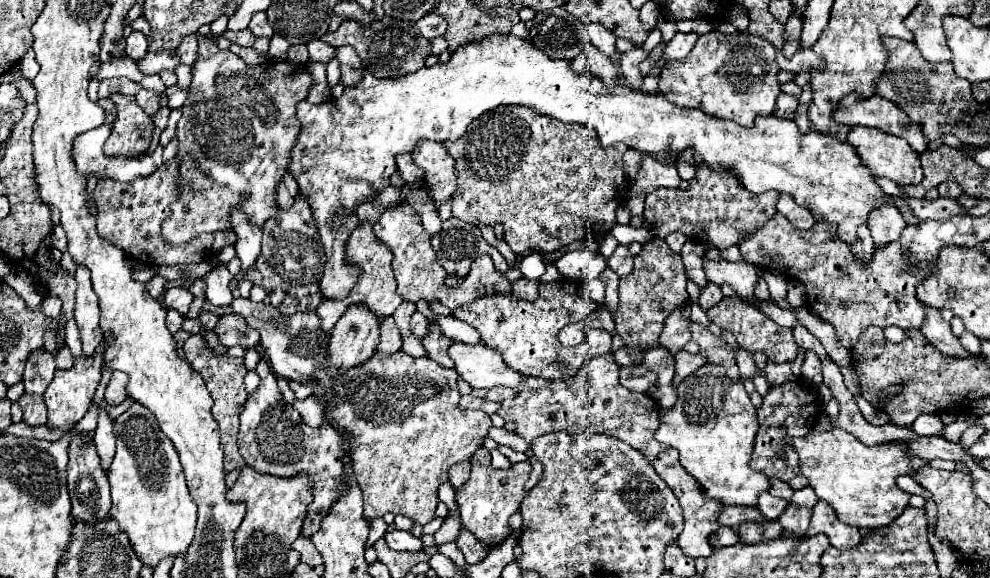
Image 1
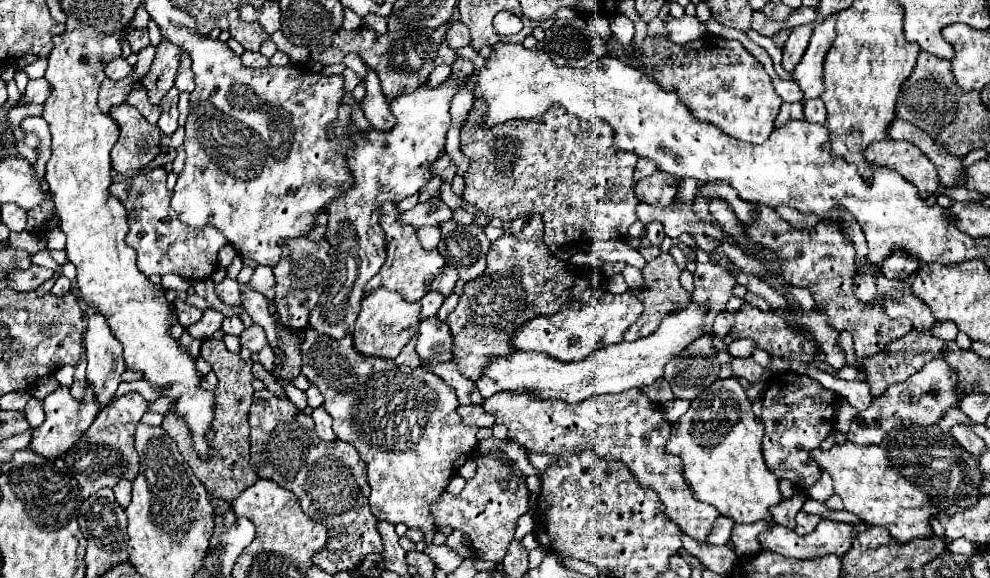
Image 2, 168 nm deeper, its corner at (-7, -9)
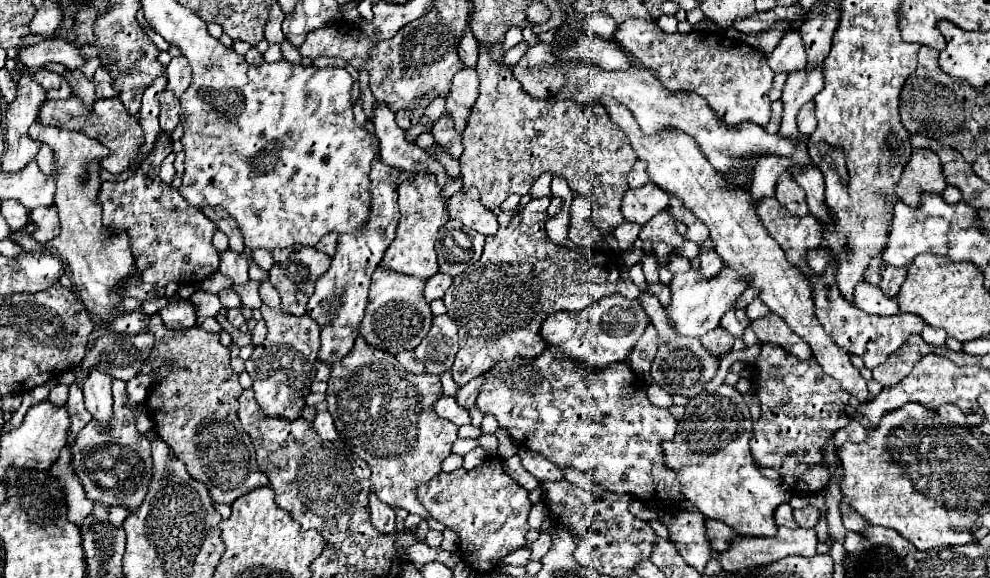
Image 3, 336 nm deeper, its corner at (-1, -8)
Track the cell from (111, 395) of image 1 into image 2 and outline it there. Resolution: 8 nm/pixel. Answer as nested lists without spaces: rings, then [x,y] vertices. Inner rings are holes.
[[[135,391],[115,399],[109,407],[103,407],[99,411],[99,415],[91,423],[91,427],[85,431],[85,437],[81,437],[65,453],[63,461],[67,463],[73,477],[79,481],[79,489],[81,489],[83,497],[93,495],[93,491],[99,491],[101,487],[113,487],[123,477],[133,481],[133,475],[137,475],[137,471],[139,471],[139,459],[137,459],[137,451],[133,447],[133,435],[135,435],[135,425],[141,421],[141,417],[147,409],[165,415],[169,411],[169,403],[165,403],[165,399],[147,403]]]

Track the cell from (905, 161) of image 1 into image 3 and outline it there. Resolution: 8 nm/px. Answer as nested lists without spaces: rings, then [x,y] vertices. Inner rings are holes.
[[[915,150],[897,186],[899,198],[911,208],[919,208],[919,198],[923,192],[941,194],[945,188],[947,182],[939,156],[931,150]]]

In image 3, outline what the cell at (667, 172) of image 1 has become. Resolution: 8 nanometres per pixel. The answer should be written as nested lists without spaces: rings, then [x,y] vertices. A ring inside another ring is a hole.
[[[647,184],[639,190],[627,190],[623,196],[623,218],[633,224],[647,224],[655,214],[663,212],[667,208],[669,194],[665,190],[659,190],[657,184]]]

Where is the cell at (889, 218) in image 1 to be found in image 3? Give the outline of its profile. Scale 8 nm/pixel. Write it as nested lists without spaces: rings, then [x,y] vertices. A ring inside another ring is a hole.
[[[883,264],[881,266],[881,282],[879,282],[879,288],[881,292],[887,296],[887,298],[895,298],[903,280],[907,276],[907,266],[903,268],[895,268],[895,266],[889,266],[889,264]]]

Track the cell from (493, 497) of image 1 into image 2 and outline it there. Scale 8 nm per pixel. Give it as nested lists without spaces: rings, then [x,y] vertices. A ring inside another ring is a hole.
[[[479,455],[475,477],[467,481],[459,495],[441,495],[441,499],[433,505],[433,517],[437,527],[449,525],[453,529],[465,531],[479,559],[503,561],[505,551],[515,535],[517,517],[529,509],[527,499],[529,489],[523,477],[515,475],[513,469],[499,459],[493,459],[491,455]]]

